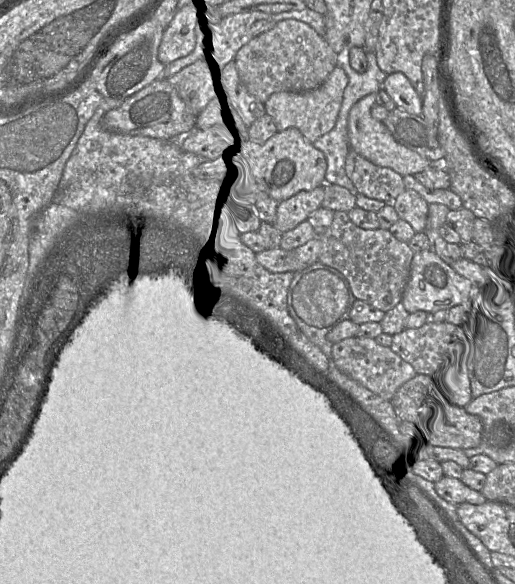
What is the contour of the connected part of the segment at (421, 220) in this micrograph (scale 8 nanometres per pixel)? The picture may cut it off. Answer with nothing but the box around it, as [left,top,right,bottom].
[392,189,428,233]

